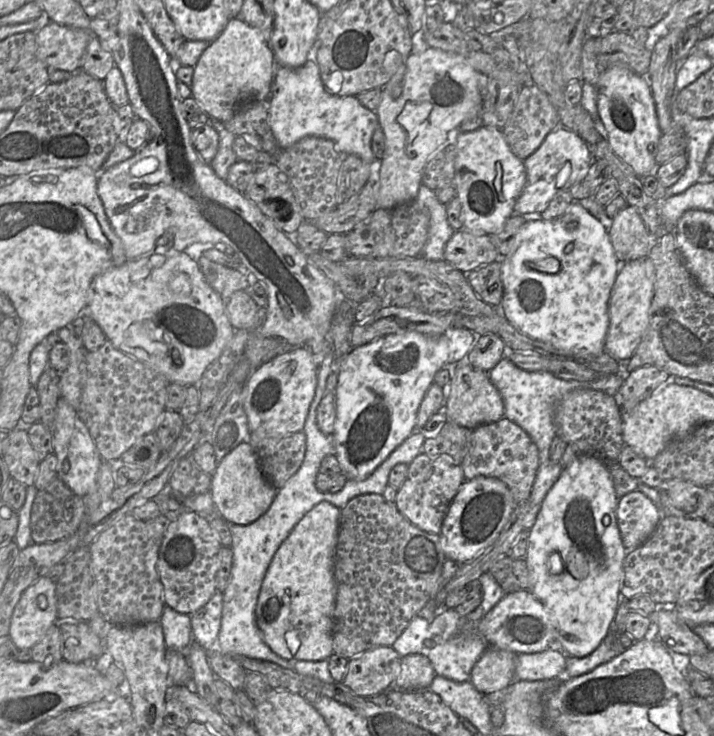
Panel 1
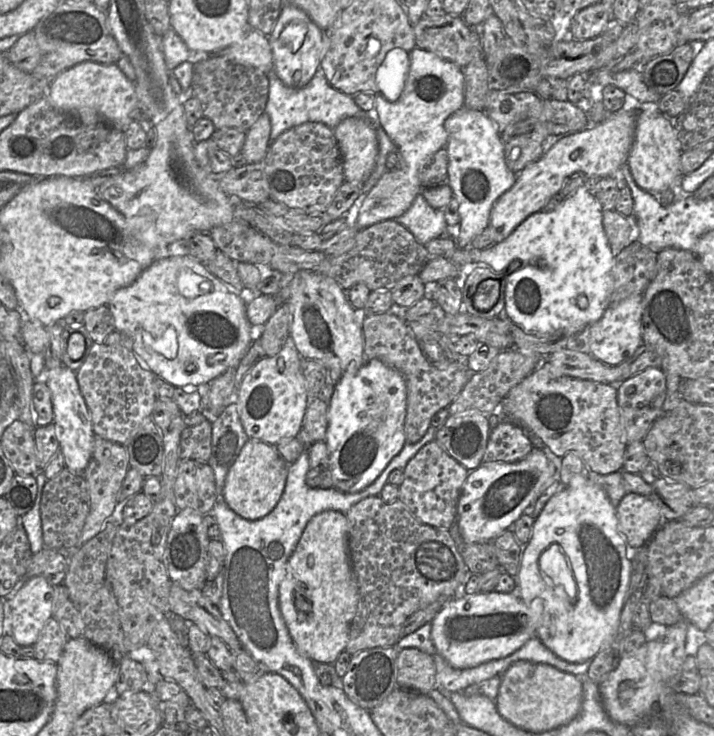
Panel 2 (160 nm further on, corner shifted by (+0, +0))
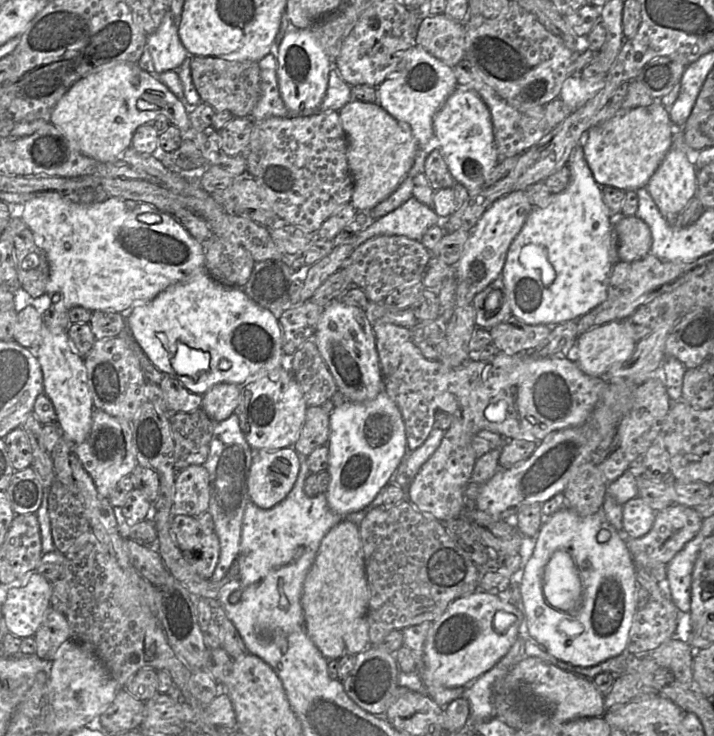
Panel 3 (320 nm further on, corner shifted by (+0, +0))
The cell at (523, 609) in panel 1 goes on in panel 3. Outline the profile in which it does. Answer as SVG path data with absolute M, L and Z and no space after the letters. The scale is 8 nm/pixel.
M483 590L456 599L433 622L424 646L424 686L454 688L473 683L510 650L519 636L526 636L526 618L509 601Z

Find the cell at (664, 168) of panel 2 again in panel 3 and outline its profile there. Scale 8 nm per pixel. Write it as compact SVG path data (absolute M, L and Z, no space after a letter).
M672 144L645 188L664 217L680 214L697 194L697 169L692 153Z

